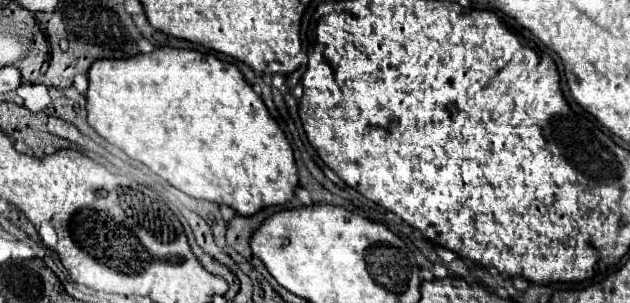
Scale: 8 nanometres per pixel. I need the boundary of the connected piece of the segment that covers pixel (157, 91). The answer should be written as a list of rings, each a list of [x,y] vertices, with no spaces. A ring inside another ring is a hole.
[[[158,47],[152,53],[140,53],[140,55],[130,57],[130,59],[98,59],[90,67],[90,71],[88,71],[86,99],[88,99],[88,105],[86,105],[86,109],[88,109],[88,123],[96,129],[96,133],[100,133],[108,143],[120,147],[130,159],[144,163],[152,173],[156,173],[158,177],[166,179],[172,187],[180,189],[188,197],[206,199],[206,201],[220,203],[220,205],[228,205],[228,207],[232,207],[240,215],[254,215],[254,213],[258,213],[258,211],[262,211],[266,207],[284,205],[284,203],[294,199],[294,191],[298,187],[298,167],[296,167],[296,161],[294,161],[292,147],[290,147],[284,131],[278,127],[278,123],[268,113],[268,109],[262,103],[262,99],[244,81],[242,73],[232,63],[220,61],[214,55],[202,55],[200,51],[172,49],[172,47]]]

